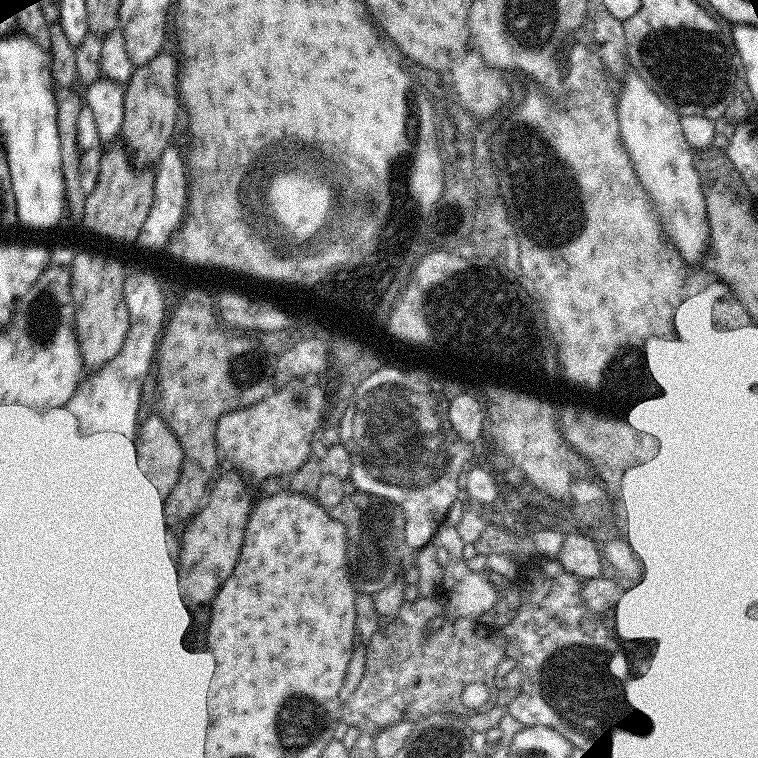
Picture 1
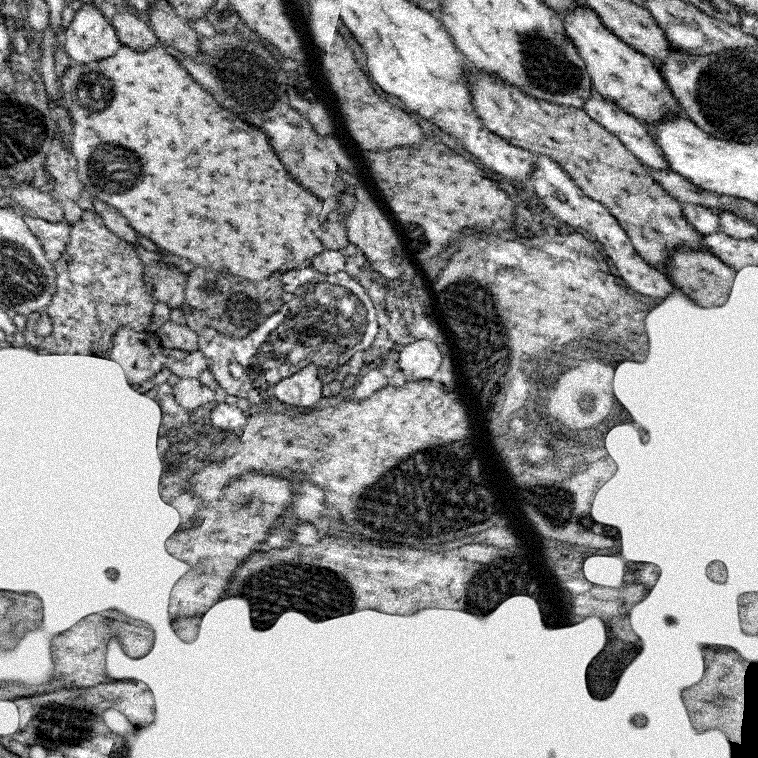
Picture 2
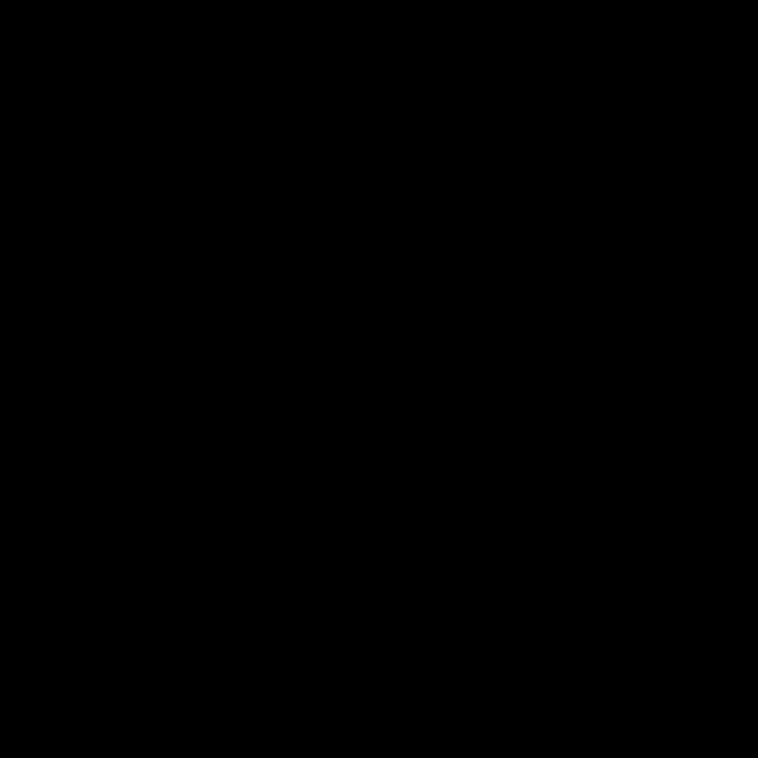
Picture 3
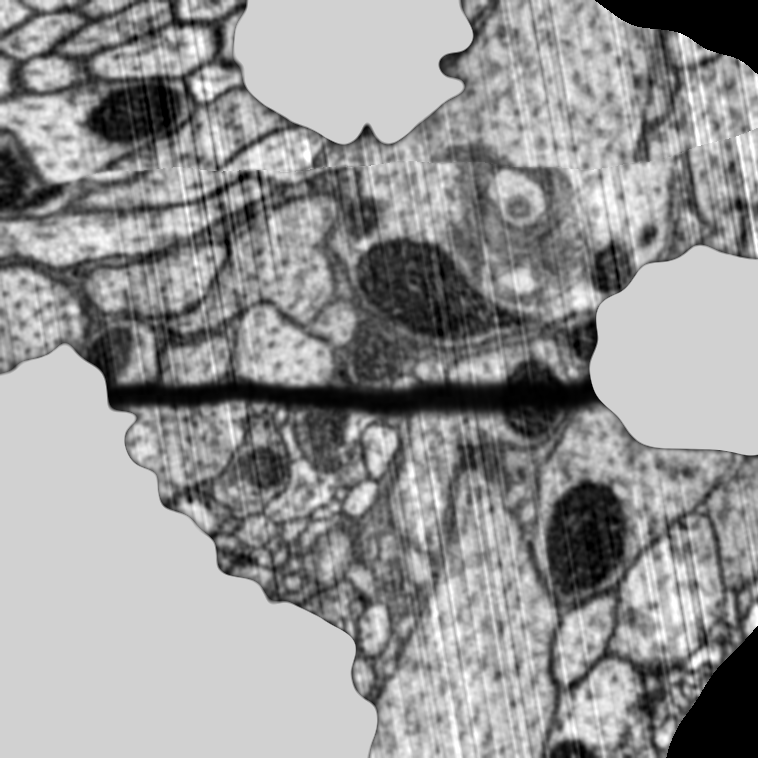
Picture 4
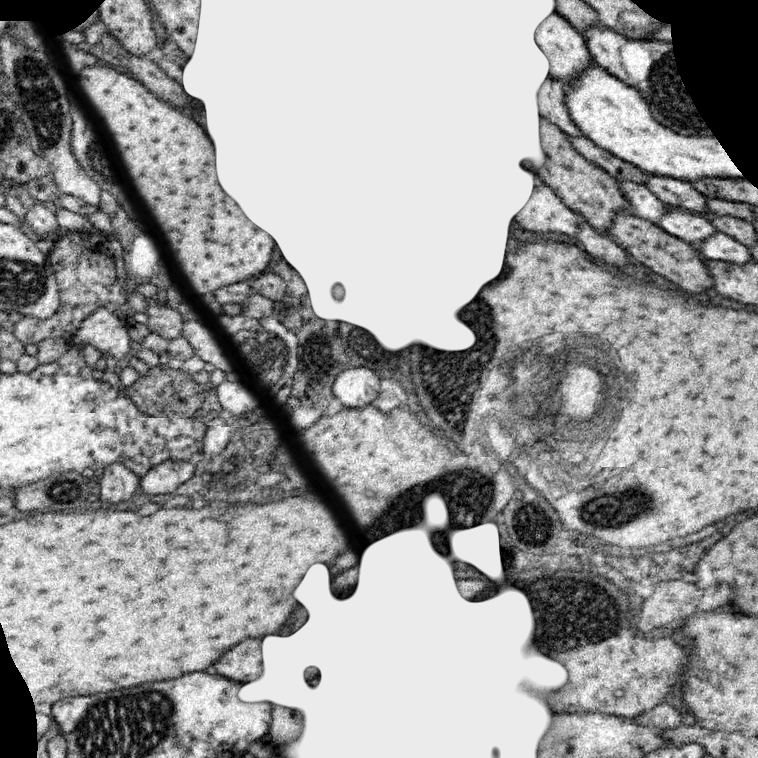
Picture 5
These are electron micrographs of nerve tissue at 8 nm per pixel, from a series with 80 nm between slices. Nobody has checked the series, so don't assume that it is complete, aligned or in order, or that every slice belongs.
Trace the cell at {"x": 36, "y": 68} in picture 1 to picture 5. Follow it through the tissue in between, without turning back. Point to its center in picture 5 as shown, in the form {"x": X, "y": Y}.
{"x": 612, "y": 115}

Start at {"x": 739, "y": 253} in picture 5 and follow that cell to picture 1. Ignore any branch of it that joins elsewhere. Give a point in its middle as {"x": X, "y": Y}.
{"x": 115, "y": 61}

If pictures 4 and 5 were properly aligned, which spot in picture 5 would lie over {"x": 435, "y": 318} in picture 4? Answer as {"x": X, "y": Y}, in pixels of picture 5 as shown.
{"x": 432, "y": 379}

